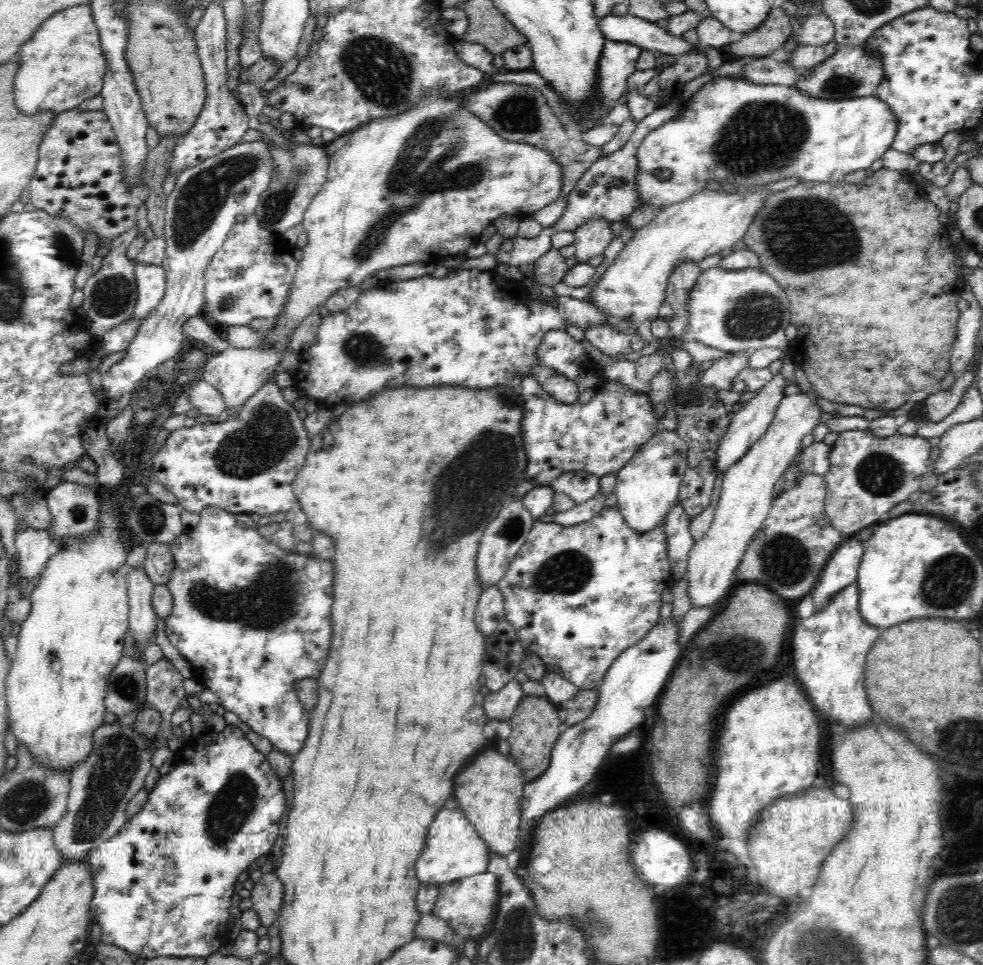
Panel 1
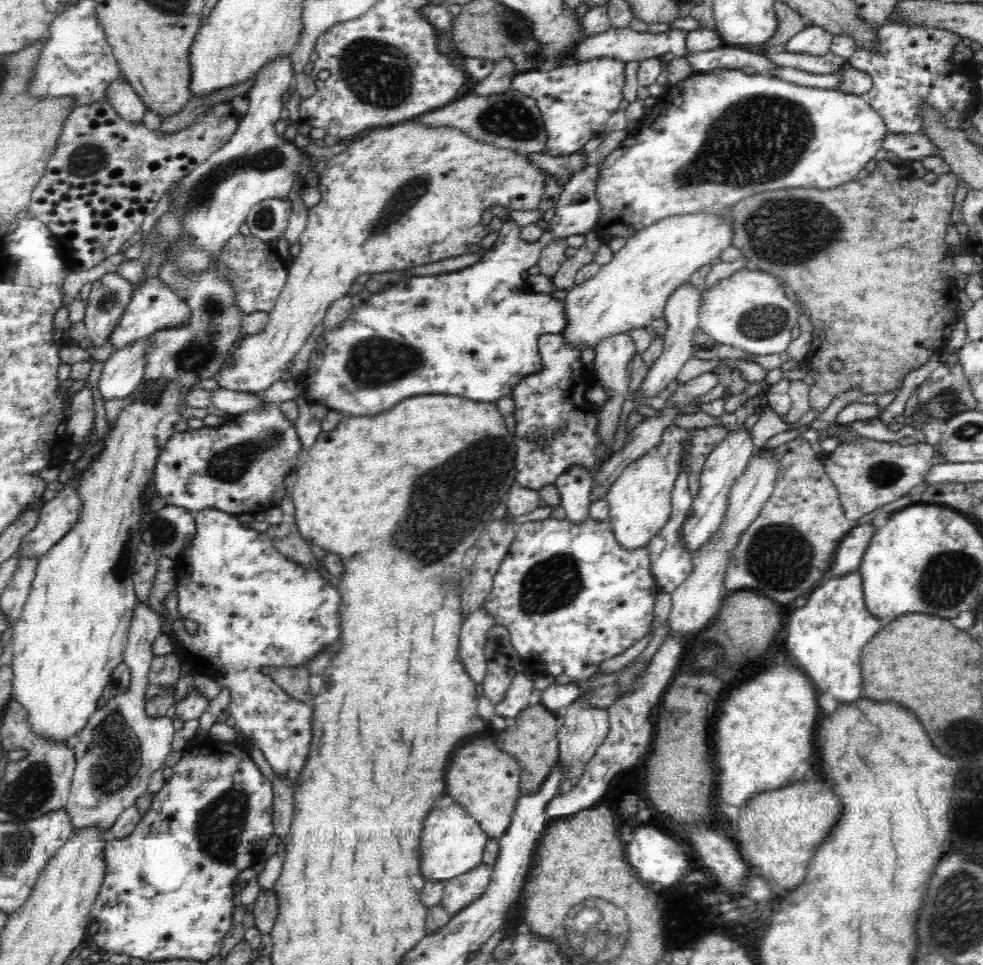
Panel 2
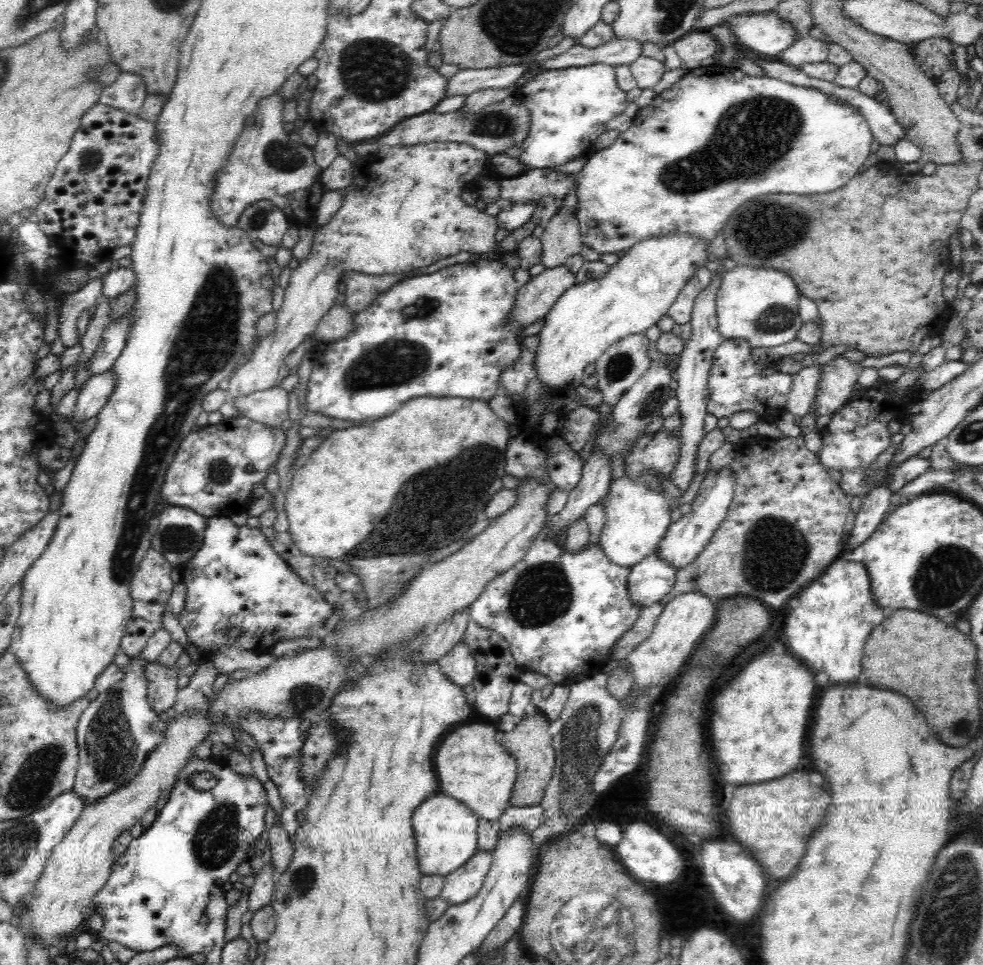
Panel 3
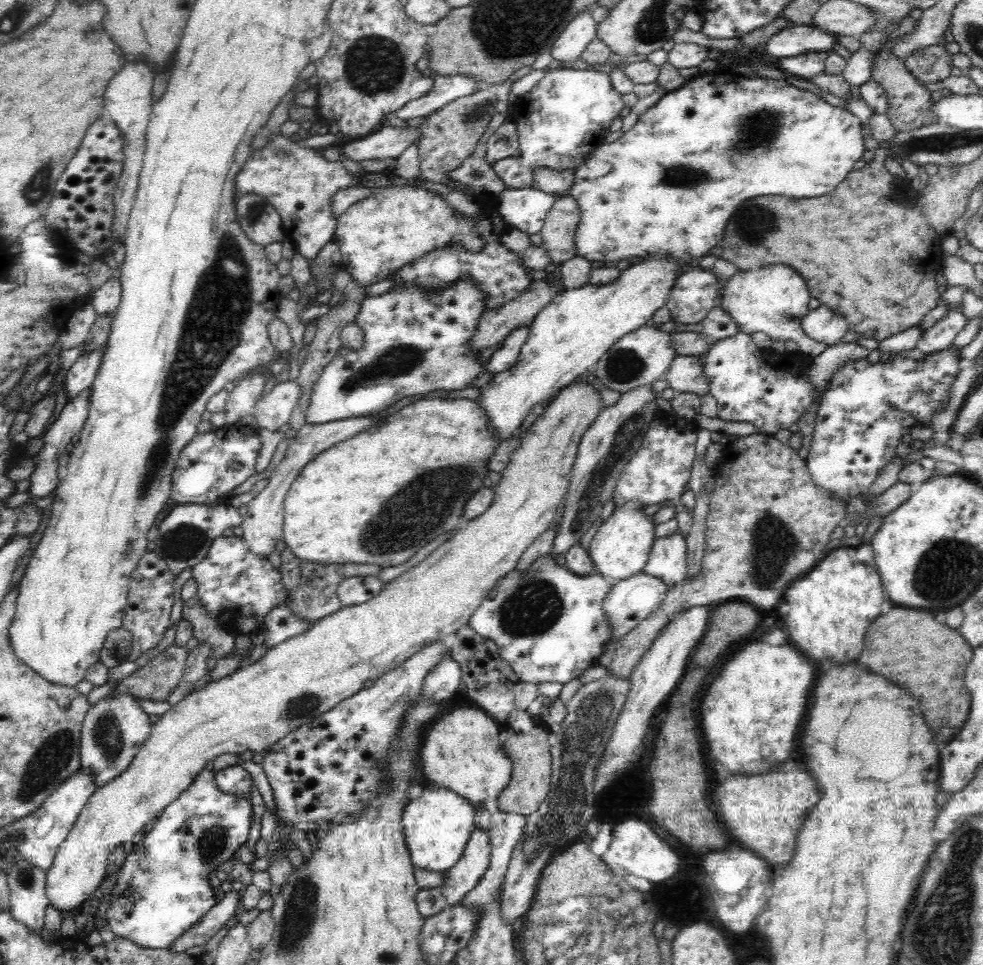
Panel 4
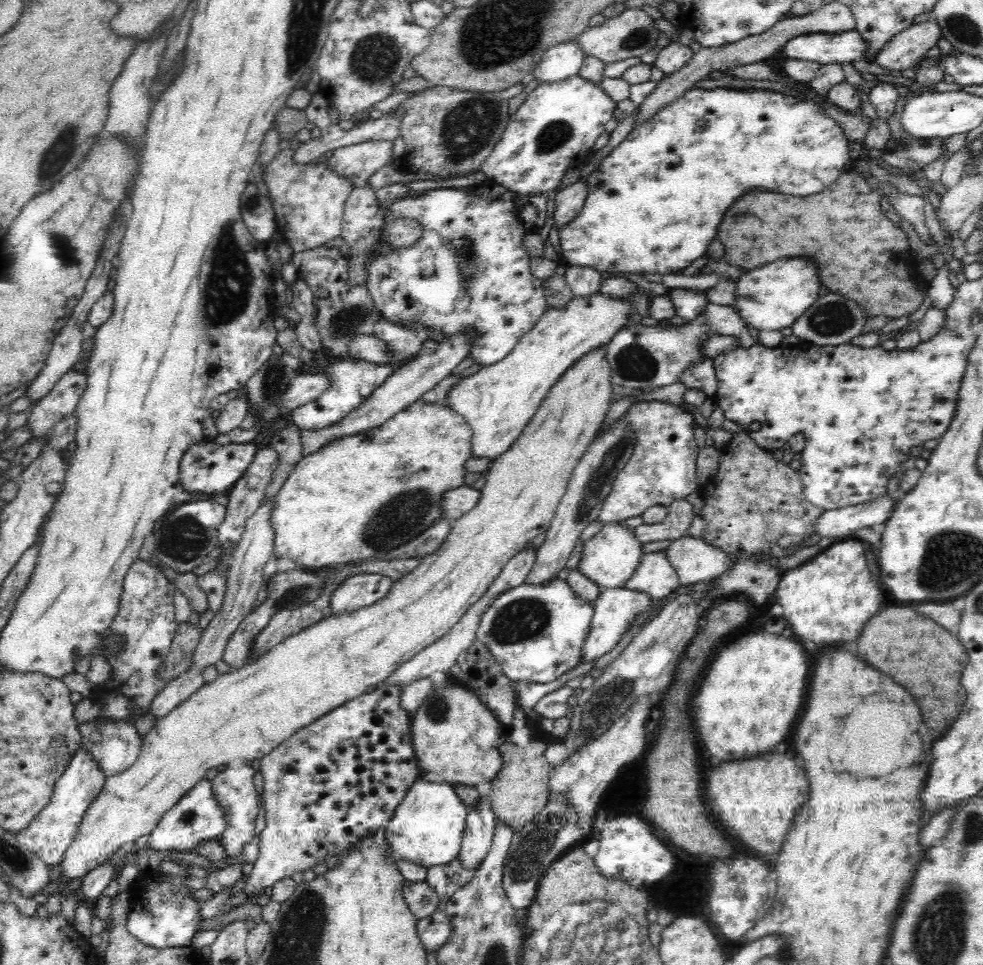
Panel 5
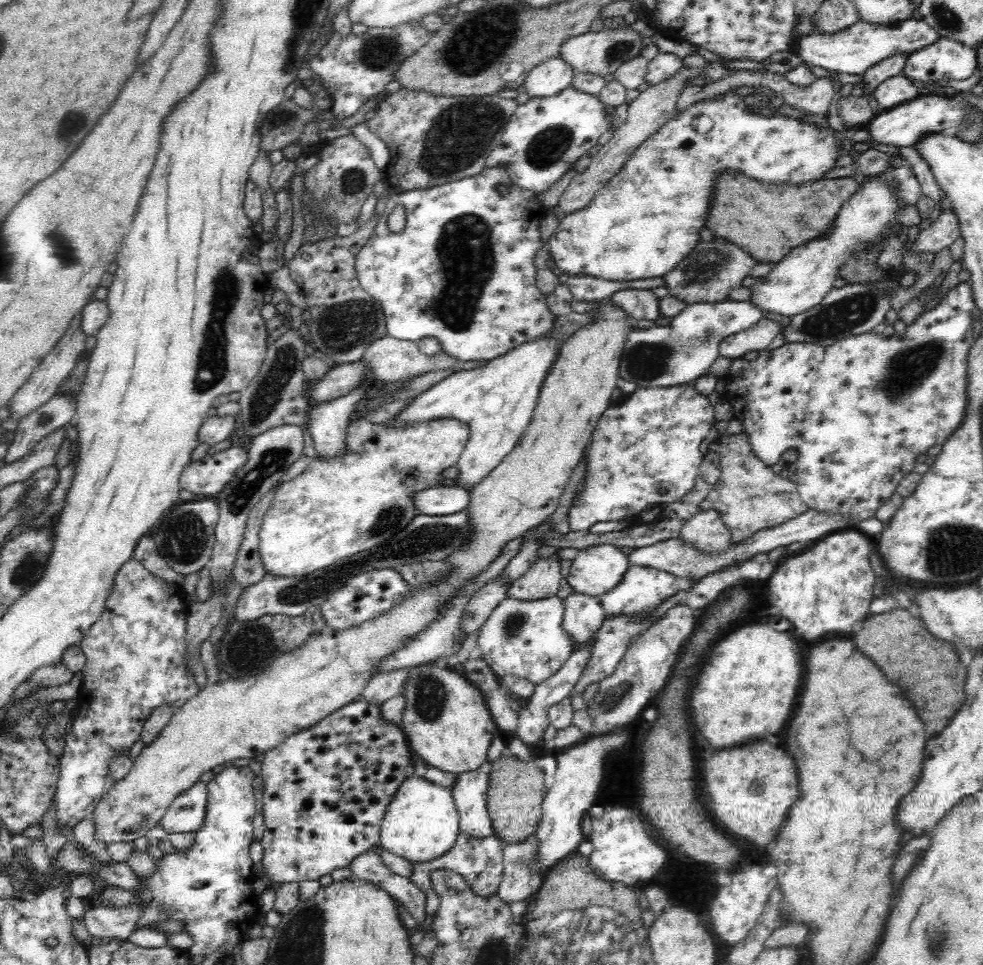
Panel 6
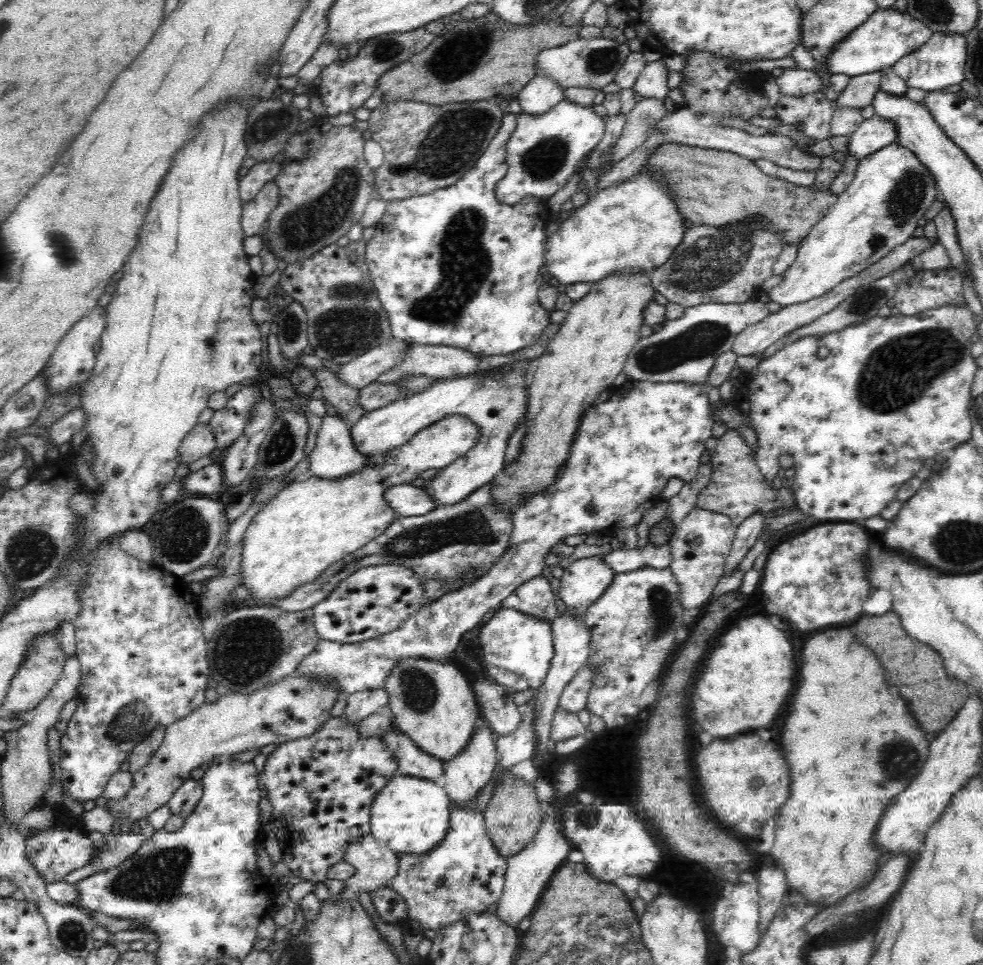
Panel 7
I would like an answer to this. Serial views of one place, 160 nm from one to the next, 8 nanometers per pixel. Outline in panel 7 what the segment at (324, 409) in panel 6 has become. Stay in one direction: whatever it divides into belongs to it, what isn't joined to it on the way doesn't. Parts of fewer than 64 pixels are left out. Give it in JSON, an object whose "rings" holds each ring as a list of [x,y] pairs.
{"rings":[[[330,414],[322,418],[316,448],[306,465],[308,475],[334,482],[357,473],[366,463],[367,458],[355,450],[350,428],[343,420]]]}

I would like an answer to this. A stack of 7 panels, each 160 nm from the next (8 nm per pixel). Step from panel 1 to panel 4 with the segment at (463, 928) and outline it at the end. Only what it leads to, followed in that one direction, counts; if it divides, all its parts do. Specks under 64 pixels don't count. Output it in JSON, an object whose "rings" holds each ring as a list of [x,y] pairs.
{"rings":[[[474,826],[462,856],[449,869],[445,883],[440,886],[449,905],[458,905],[464,894],[474,888],[478,878],[482,878],[488,868],[490,852],[489,832]]]}

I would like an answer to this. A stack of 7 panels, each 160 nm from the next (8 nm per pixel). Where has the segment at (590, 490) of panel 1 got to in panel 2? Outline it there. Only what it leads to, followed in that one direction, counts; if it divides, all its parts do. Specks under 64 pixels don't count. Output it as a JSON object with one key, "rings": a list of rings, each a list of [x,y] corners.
{"rings":[[[572,464],[562,470],[562,474],[554,482],[560,493],[560,505],[566,512],[566,519],[572,523],[583,523],[589,517],[590,496],[593,477],[590,470]]]}

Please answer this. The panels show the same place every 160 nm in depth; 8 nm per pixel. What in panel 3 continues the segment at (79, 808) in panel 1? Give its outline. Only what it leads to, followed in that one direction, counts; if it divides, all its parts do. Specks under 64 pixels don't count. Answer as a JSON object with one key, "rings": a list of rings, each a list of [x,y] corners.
{"rings":[[[138,656],[131,659],[132,664],[127,668],[125,675],[116,684],[113,684],[106,695],[98,694],[98,698],[90,702],[80,715],[76,734],[79,746],[79,765],[75,774],[73,790],[85,800],[85,804],[92,804],[98,798],[110,794],[112,790],[128,784],[142,768],[146,756],[164,740],[166,723],[158,717],[147,700],[146,677],[144,677],[144,661]]]}

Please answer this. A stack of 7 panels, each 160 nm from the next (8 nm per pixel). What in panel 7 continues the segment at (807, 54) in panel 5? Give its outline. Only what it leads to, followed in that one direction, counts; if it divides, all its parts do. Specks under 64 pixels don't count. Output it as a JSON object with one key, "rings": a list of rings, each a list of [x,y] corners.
{"rings":[[[879,9],[866,22],[858,26],[856,30],[853,30],[829,54],[827,69],[832,75],[845,74],[851,78],[874,72],[882,72],[884,69],[892,68],[902,57],[913,53],[925,42],[928,42],[932,33],[930,27],[927,27],[906,13],[904,13],[902,26],[900,28],[892,28],[892,26],[886,24],[886,9]]]}

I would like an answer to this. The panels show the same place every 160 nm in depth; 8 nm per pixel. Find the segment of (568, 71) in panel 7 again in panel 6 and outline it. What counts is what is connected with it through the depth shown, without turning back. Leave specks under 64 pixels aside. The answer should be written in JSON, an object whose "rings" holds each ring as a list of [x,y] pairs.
{"rings":[[[633,10],[624,16],[627,25],[623,29],[603,29],[601,32],[588,31],[586,34],[569,38],[566,42],[562,42],[560,50],[558,50],[560,61],[566,61],[572,67],[574,76],[576,74],[592,74],[604,78],[613,74],[624,62],[640,55],[640,46],[645,40],[630,27],[639,18],[641,15],[638,11]]]}

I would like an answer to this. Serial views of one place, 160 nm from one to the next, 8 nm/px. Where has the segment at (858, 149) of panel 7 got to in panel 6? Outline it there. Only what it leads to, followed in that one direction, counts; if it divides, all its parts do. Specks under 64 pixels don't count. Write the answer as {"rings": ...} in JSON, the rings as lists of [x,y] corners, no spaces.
{"rings":[[[952,92],[918,96],[893,109],[876,113],[874,118],[868,122],[867,131],[870,141],[866,141],[866,143],[872,148],[872,144],[885,144],[896,149],[912,147],[924,134],[940,132],[940,130],[952,131],[953,127],[958,126],[960,120],[964,118],[964,108],[966,108],[966,101],[959,94]]]}

